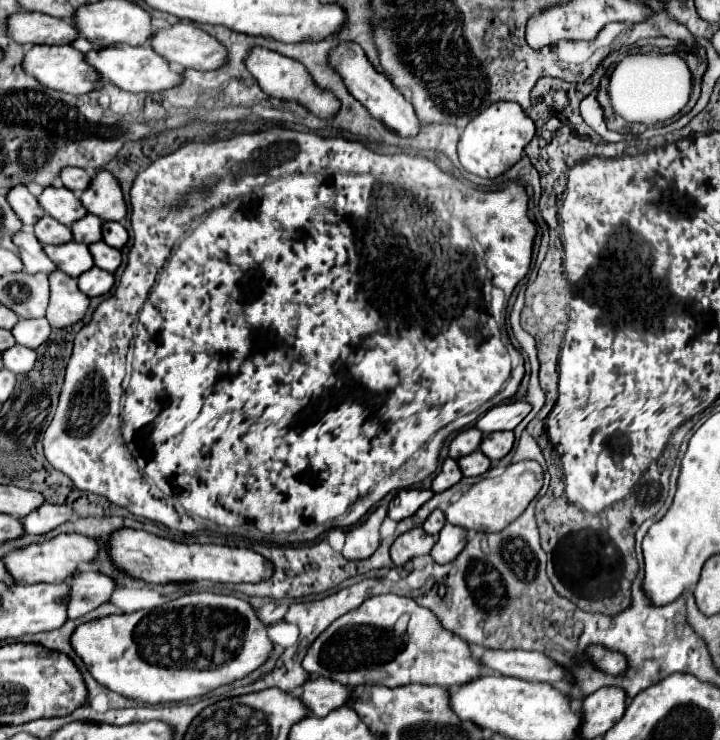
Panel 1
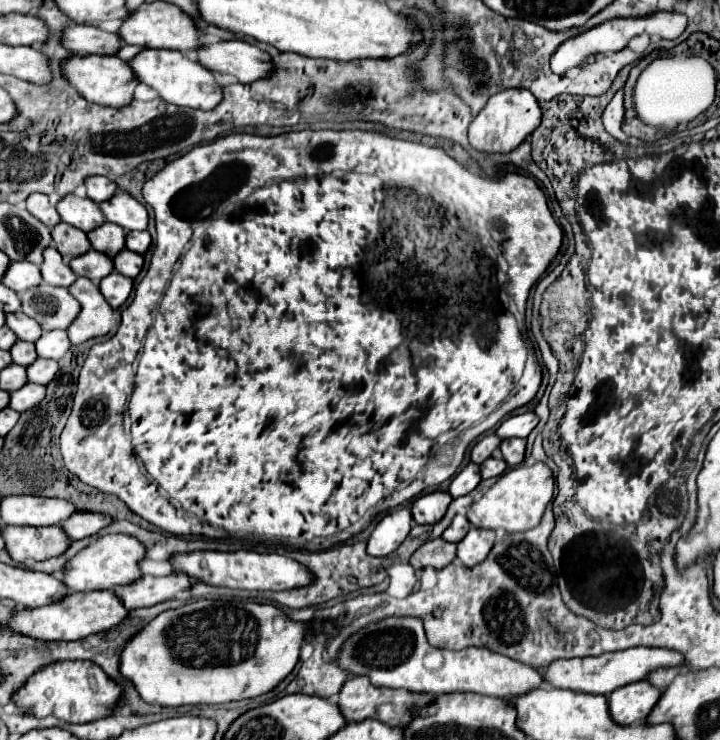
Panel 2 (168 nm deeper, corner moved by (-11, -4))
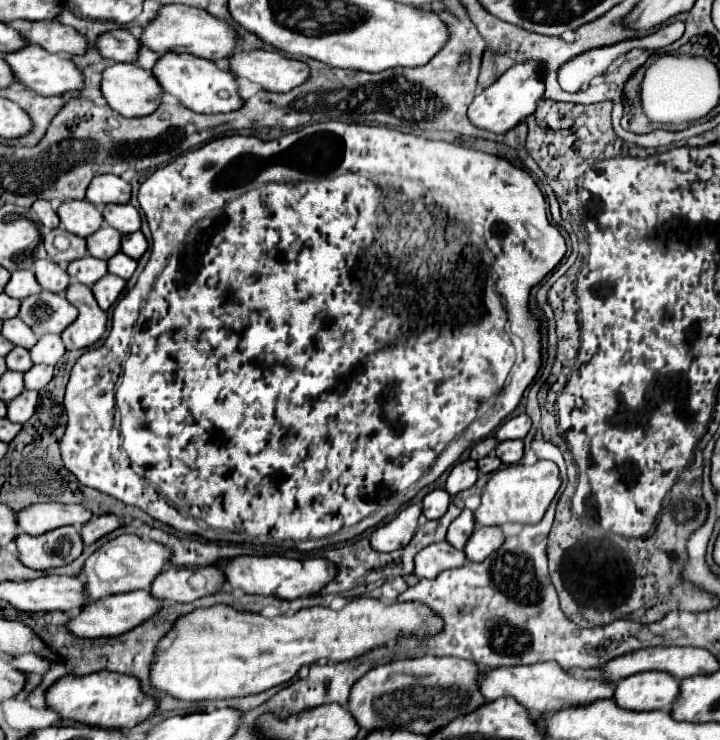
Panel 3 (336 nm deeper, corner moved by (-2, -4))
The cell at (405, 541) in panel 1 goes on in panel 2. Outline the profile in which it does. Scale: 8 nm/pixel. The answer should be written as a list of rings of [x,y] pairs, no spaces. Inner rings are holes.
[[[433,539],[427,541],[419,551],[415,551],[415,557],[411,557],[411,565],[415,569],[443,569],[457,557],[457,545],[445,541],[445,539]]]

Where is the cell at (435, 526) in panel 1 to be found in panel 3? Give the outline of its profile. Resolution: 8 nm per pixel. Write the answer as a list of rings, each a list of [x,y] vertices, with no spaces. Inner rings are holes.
[[[464,509],[448,527],[448,533],[446,533],[446,541],[456,547],[456,549],[462,549],[464,543],[468,541],[468,537],[472,535],[472,527],[474,527],[474,517],[472,517],[472,511],[470,509]]]

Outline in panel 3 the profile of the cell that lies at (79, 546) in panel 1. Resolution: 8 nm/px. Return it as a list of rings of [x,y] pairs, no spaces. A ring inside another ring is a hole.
[[[120,535],[116,539],[106,541],[100,549],[96,549],[84,563],[80,571],[80,579],[86,587],[88,599],[104,599],[116,593],[128,593],[136,589],[150,589],[158,571],[162,571],[170,563],[170,549],[154,543],[144,541],[138,535]]]

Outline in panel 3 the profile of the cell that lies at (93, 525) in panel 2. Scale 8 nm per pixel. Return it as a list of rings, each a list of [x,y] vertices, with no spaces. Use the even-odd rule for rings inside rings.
[[[100,515],[100,517],[94,517],[94,519],[90,519],[90,523],[84,523],[80,527],[82,541],[84,541],[84,545],[92,545],[94,541],[98,541],[106,533],[118,529],[124,523],[126,523],[126,519],[120,519],[116,515]]]

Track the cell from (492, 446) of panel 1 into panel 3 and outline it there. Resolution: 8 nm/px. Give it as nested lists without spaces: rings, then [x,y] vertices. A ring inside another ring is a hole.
[[[502,441],[496,445],[494,449],[496,457],[504,463],[504,465],[512,465],[518,463],[522,459],[524,453],[524,443],[522,441]]]

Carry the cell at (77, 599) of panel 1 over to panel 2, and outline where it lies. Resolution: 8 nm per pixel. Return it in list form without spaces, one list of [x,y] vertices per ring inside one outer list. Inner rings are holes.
[[[171,573],[165,577],[153,577],[145,575],[139,583],[131,583],[131,587],[119,587],[115,591],[127,607],[137,609],[137,607],[153,607],[157,603],[175,599],[179,591],[189,591],[195,579],[191,579],[185,573]]]

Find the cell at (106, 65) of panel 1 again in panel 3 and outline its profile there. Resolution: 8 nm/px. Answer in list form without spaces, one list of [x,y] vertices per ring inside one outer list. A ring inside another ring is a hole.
[[[170,51],[168,55],[158,57],[152,75],[166,93],[174,95],[186,109],[194,113],[228,113],[242,107],[234,75],[228,69],[220,69],[214,61],[200,59],[188,53],[178,55]]]

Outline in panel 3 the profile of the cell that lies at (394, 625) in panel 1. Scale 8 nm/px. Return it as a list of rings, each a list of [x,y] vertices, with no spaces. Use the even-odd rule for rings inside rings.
[[[534,663],[534,665],[518,665],[518,667],[496,667],[478,673],[478,689],[482,691],[486,701],[494,701],[498,697],[516,697],[516,701],[532,713],[552,713],[558,707],[566,705],[582,705],[594,699],[610,699],[612,685],[602,679],[574,679],[560,669],[558,663]]]

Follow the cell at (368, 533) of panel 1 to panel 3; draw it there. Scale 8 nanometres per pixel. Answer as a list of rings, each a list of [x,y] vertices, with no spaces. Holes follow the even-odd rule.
[[[412,503],[404,507],[392,521],[376,527],[370,535],[372,549],[380,553],[402,549],[412,539],[420,513],[422,513],[422,507]]]

